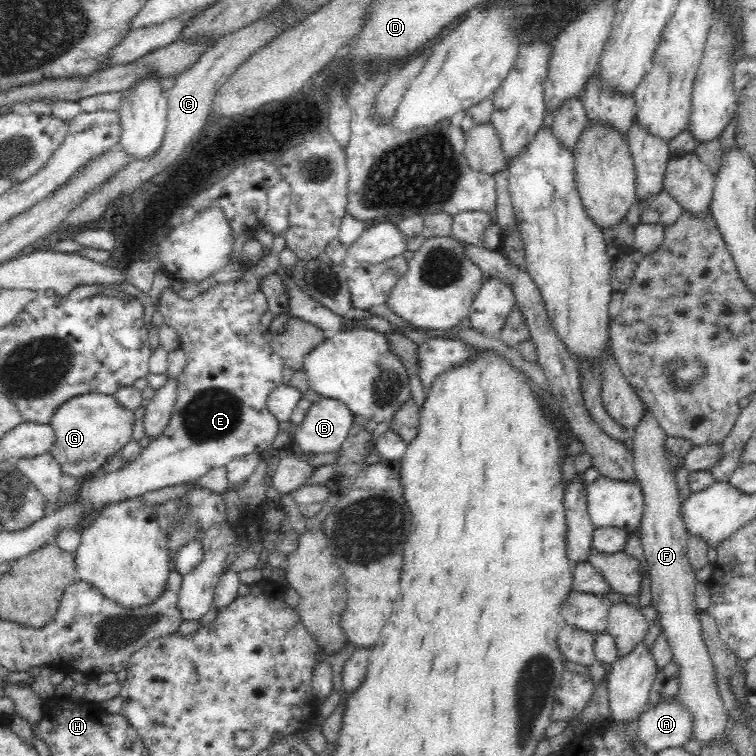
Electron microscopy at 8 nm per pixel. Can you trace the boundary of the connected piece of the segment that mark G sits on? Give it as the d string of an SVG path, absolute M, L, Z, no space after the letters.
M86 393L65 400L47 422L53 430L52 458L60 465L62 473L71 477L88 476L104 464L108 455L122 448L132 439L134 413L120 406L113 395Z

